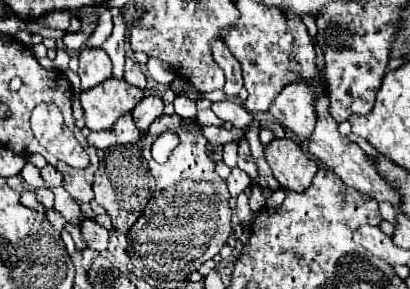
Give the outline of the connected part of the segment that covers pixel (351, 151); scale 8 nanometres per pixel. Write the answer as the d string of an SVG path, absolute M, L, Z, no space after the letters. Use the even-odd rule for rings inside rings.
M320 95L314 101L314 109L318 113L318 119L316 119L316 127L308 139L308 153L314 155L318 161L322 161L332 173L336 173L346 187L352 187L358 193L370 195L376 201L388 201L394 205L394 189L390 189L390 185L386 185L386 181L382 181L382 177L378 177L378 171L374 169L374 165L370 165L370 159L366 157L366 153L356 143L350 143L346 137L342 137L338 133L338 123L328 113L328 95Z

